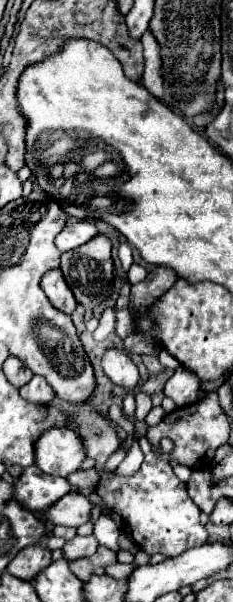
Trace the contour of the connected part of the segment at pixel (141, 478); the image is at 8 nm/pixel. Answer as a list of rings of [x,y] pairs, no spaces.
[[[140,437],[138,443],[144,453],[144,463],[134,475],[122,477],[116,473],[102,473],[100,477],[102,487],[98,493],[104,499],[108,515],[116,521],[120,531],[130,535],[148,555],[162,553],[166,557],[176,557],[192,547],[204,545],[210,533],[200,523],[200,509],[190,499],[186,483],[174,475],[168,453],[156,455],[146,437]]]

